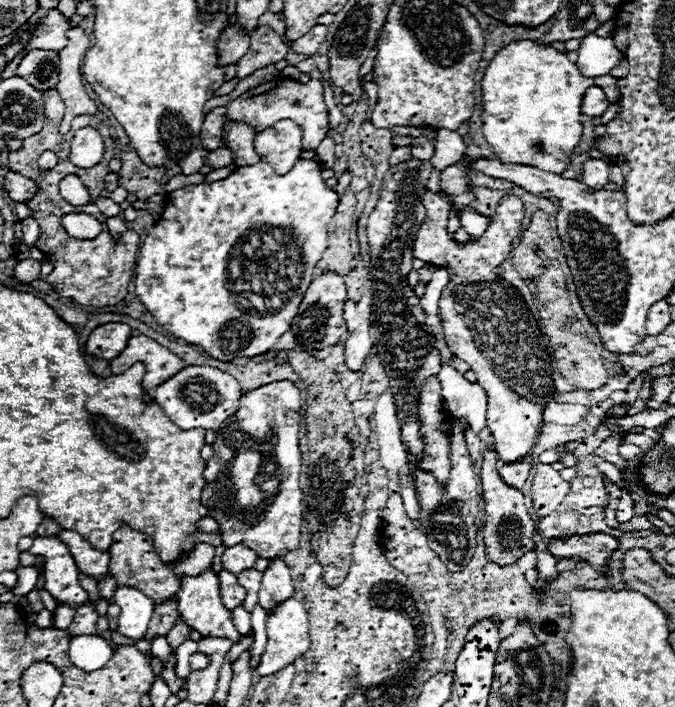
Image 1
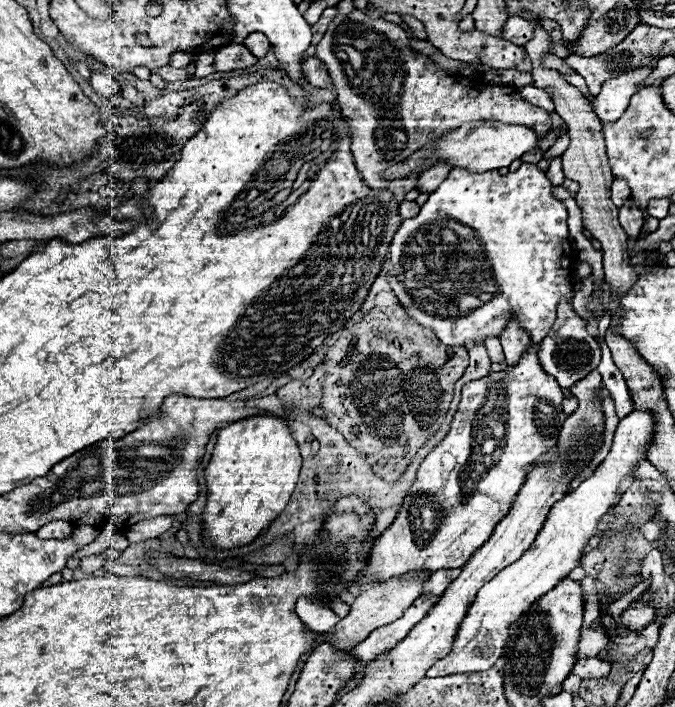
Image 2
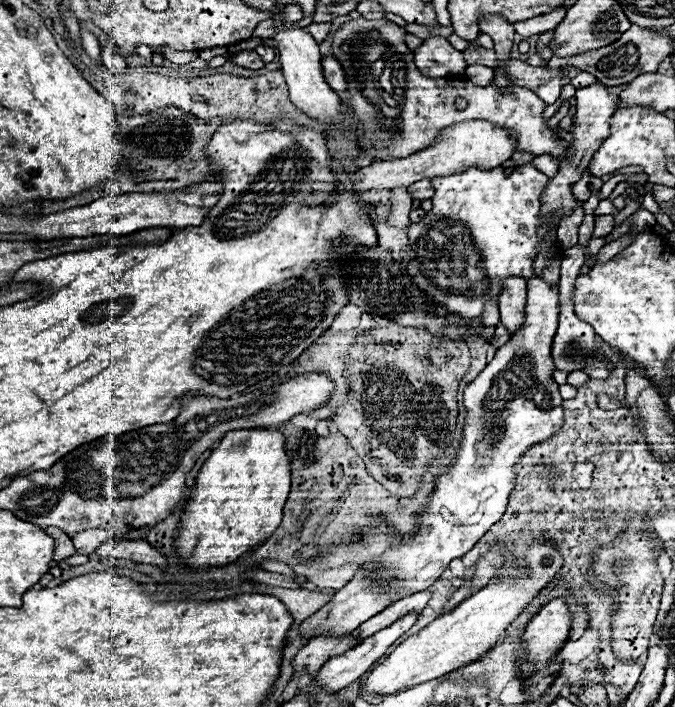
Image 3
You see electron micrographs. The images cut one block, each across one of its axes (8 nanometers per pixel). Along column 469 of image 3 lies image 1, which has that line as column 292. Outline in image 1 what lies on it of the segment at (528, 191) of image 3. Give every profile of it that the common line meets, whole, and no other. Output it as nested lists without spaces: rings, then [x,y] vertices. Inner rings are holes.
[[[300,158],[294,168],[288,174],[276,174],[274,168],[266,162],[258,162],[254,166],[244,166],[244,168],[236,168],[228,178],[218,180],[218,182],[206,182],[206,184],[194,184],[194,186],[184,186],[180,190],[168,192],[166,194],[166,204],[164,204],[164,212],[162,216],[156,220],[156,224],[150,228],[148,236],[144,238],[140,252],[138,252],[138,260],[136,260],[136,268],[134,268],[134,288],[136,294],[140,298],[140,302],[152,312],[154,320],[164,326],[166,332],[170,332],[174,338],[184,340],[186,344],[194,344],[194,346],[202,346],[212,358],[222,360],[222,362],[230,362],[234,358],[252,358],[252,356],[260,356],[270,352],[270,348],[274,348],[276,340],[290,330],[290,322],[296,316],[296,310],[302,302],[304,292],[308,290],[310,282],[312,282],[312,270],[316,266],[316,262],[320,260],[320,256],[324,254],[324,248],[328,246],[328,220],[332,218],[332,214],[336,212],[338,206],[338,194],[334,190],[330,190],[324,182],[324,178],[320,176],[322,168],[316,160],[304,160]]]

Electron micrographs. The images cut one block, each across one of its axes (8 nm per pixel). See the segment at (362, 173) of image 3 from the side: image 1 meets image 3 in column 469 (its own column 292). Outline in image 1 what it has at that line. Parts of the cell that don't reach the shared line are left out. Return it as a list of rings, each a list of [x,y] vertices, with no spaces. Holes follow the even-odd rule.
[[[280,120],[272,124],[272,128],[266,128],[264,132],[256,134],[254,140],[260,158],[272,164],[272,168],[276,168],[276,172],[280,174],[290,172],[296,160],[300,158],[302,152],[300,142],[302,130],[292,120]]]

